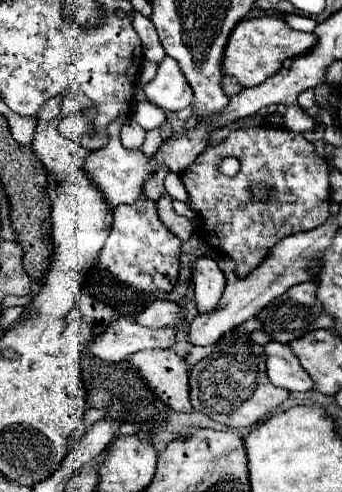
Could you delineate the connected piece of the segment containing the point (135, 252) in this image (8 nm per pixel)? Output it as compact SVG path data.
M144 198L136 204L116 206L110 236L100 252L100 268L108 270L114 280L142 292L170 292L178 282L180 240L162 224L156 204Z

